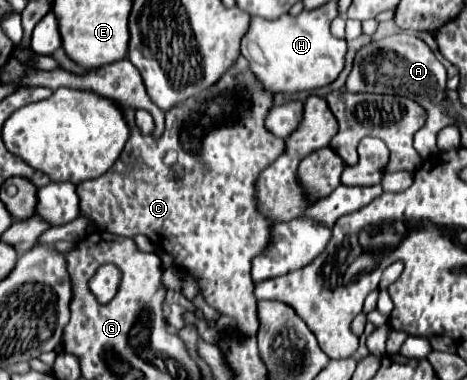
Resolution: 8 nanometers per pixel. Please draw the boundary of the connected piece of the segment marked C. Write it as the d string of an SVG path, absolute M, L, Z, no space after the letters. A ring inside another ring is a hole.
M241 54L241 56L237 58L237 62L207 90L207 96L187 98L187 100L179 102L177 106L173 106L171 110L165 112L165 132L163 132L159 138L155 138L155 136L151 136L151 134L143 134L143 132L137 128L137 124L135 124L135 114L133 114L133 110L125 110L125 108L123 108L123 114L125 114L125 120L127 120L127 124L129 124L131 136L129 136L129 140L127 140L121 156L119 156L119 158L115 160L115 164L113 164L103 176L99 176L97 180L85 180L85 182L77 184L77 196L79 196L81 216L85 216L85 218L89 218L91 222L95 222L97 228L101 226L101 230L111 232L111 234L117 234L117 236L129 236L129 238L131 238L133 234L139 232L139 234L145 234L153 244L155 244L155 240L157 240L157 246L155 246L155 248L165 250L167 254L171 254L173 262L175 262L177 266L185 268L185 270L195 278L195 282L197 282L197 286L199 286L201 296L205 298L205 302L207 302L211 308L215 308L219 314L231 316L231 318L237 322L239 330L245 332L245 334L257 334L257 326L259 326L259 322L257 322L257 298L253 296L253 280L251 280L251 274L249 274L249 270L251 270L251 260L265 250L265 246L267 246L267 242L269 242L271 226L273 226L271 220L263 218L263 216L255 210L255 202L253 202L253 182L255 182L255 178L259 176L259 172L261 172L263 168L267 168L271 162L275 162L275 160L285 152L285 140L273 136L273 134L265 128L265 118L267 118L267 114L269 114L269 110L271 110L271 106L273 106L273 100L275 100L275 94L269 92L269 90L265 90L265 86L259 82L259 78L257 78L257 76L253 74L253 70L249 68L247 58L243 58L243 54ZM195 134L205 134L203 144L201 144L201 150L199 150L197 156L195 156Z

